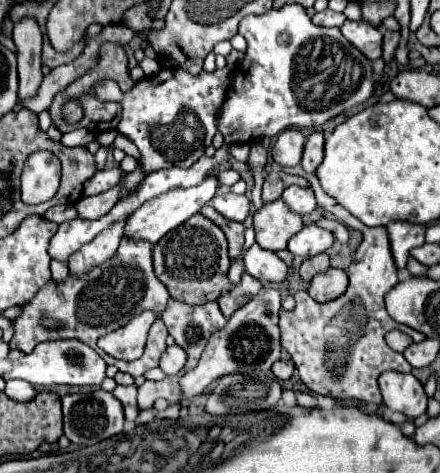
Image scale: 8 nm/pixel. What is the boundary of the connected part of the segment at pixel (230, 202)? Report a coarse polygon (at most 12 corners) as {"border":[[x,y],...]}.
{"border":[[236,193],[216,195],[210,205],[226,219],[242,223],[250,199]]}

